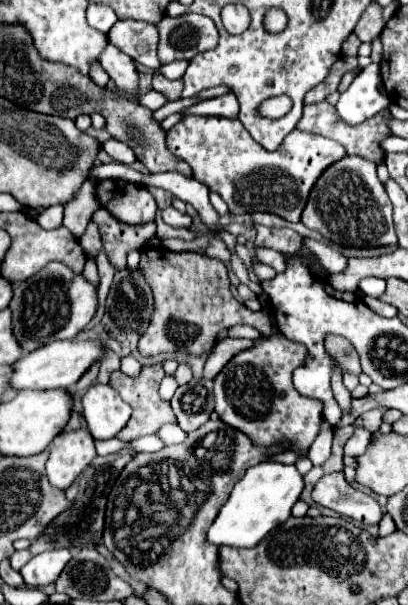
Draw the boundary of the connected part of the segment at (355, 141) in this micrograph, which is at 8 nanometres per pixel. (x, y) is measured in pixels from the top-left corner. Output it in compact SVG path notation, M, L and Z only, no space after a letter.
M326 101L314 103L314 105L304 105L304 113L302 113L302 119L298 121L298 129L300 131L308 131L308 133L316 133L316 135L324 135L336 143L340 143L348 155L358 155L358 157L364 157L364 159L370 159L370 161L380 161L384 157L384 151L380 149L380 141L384 137L390 135L388 131L388 125L386 125L386 115L390 115L390 111L380 111L380 121L378 121L378 115L376 117L370 117L366 119L364 123L360 125L348 125L346 121L342 121L342 117L336 113L334 106L330 105Z

